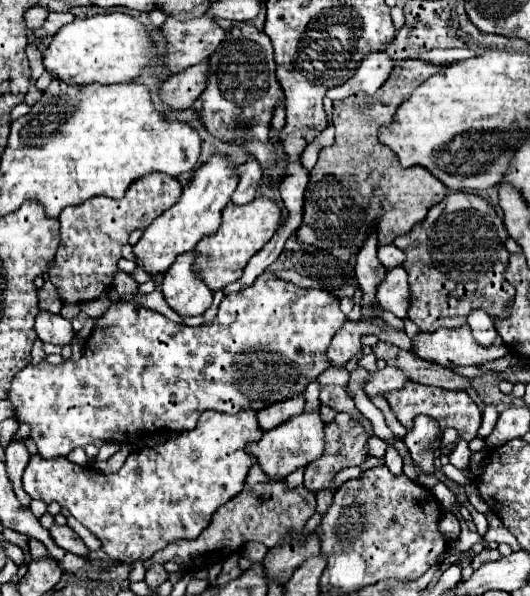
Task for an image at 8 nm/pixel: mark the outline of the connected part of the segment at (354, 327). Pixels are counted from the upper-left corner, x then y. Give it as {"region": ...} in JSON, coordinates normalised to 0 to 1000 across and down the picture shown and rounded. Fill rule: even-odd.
{"region":[[[653,537],[645,544],[645,550],[638,554],[638,560],[630,560],[626,567],[626,577],[619,584],[619,601],[623,601],[623,611],[626,614],[649,614],[668,594],[679,591],[683,584],[683,564],[691,560],[706,560],[713,564],[717,572],[736,574],[751,584],[774,584],[777,574],[774,567],[766,564],[762,554],[747,554],[717,537]]]}

